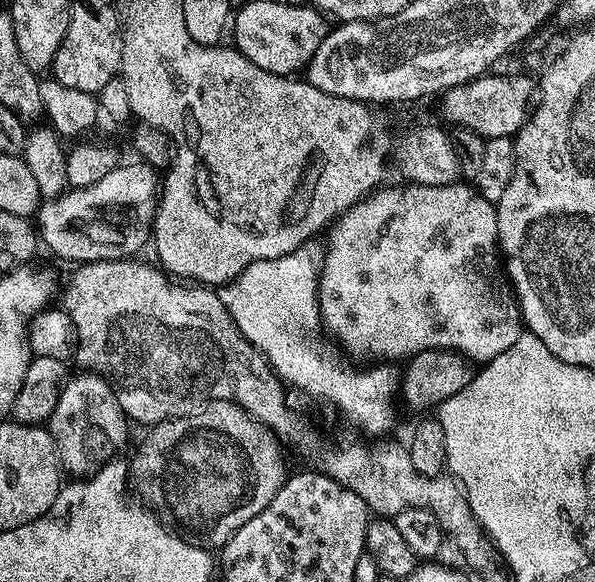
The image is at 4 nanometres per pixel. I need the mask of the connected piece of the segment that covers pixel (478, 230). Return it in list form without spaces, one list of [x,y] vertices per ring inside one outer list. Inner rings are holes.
[[[401,183],[379,187],[373,193],[365,196],[350,206],[329,226],[330,238],[326,241],[326,258],[320,261],[318,275],[318,311],[323,326],[330,328],[330,333],[351,353],[362,361],[370,363],[386,363],[382,361],[405,362],[425,349],[453,349],[463,357],[474,363],[489,363],[496,355],[508,351],[512,343],[524,331],[524,322],[516,294],[504,272],[503,262],[500,260],[500,246],[498,244],[498,211],[495,202],[481,197],[477,189],[466,183],[453,185],[415,185]]]

